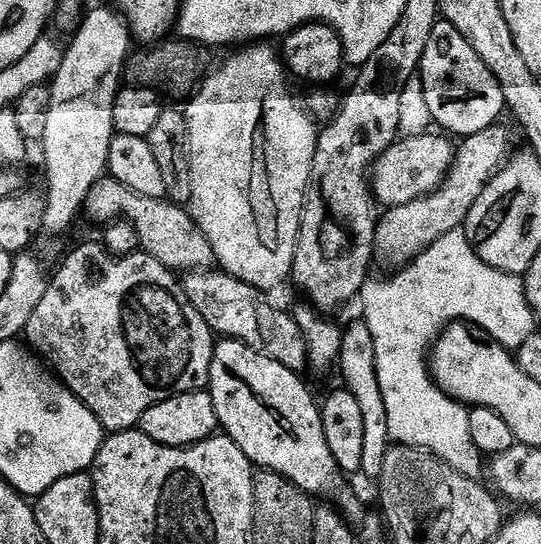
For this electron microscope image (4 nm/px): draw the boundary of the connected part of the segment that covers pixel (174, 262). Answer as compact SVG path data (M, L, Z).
M104 177L99 183L93 185L88 194L85 206L86 214L93 218L115 221L120 217L126 217L134 224L139 233L139 241L142 250L148 255L157 257L166 267L180 269L179 267L191 267L187 269L207 269L213 263L213 248L211 241L203 228L199 226L196 216L191 215L183 207L175 203L167 203L157 199L144 199L136 191L130 191L124 183L118 183L116 179Z

